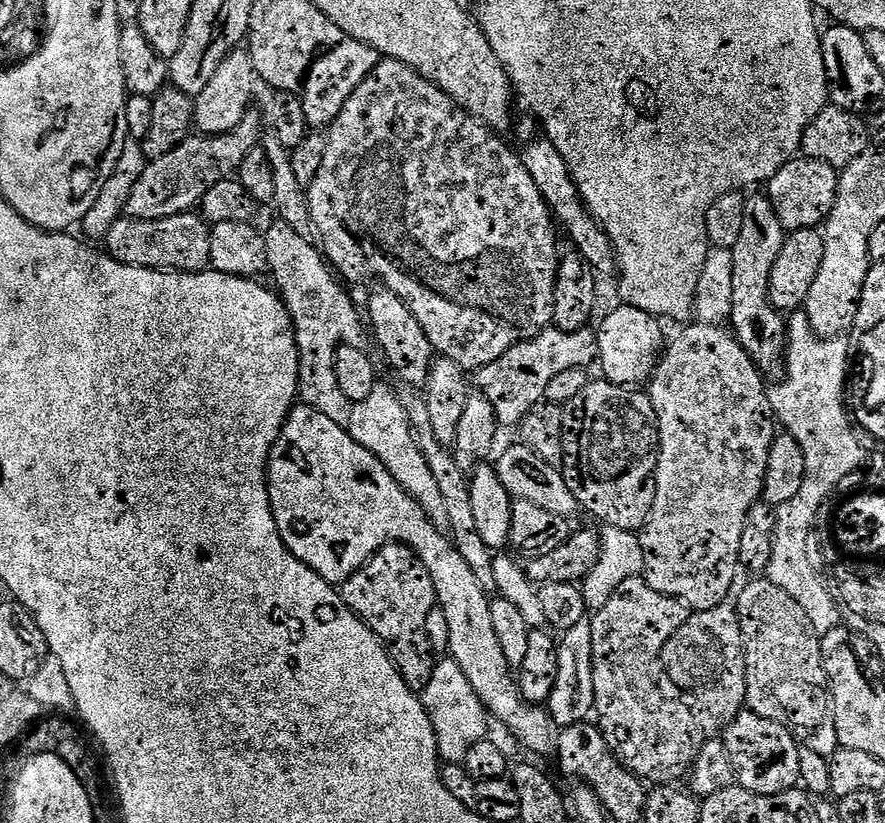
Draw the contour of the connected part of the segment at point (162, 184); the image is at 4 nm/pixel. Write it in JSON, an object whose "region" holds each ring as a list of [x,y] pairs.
{"region":[[[249,110],[232,132],[223,132],[217,136],[186,135],[168,153],[145,163],[142,174],[127,198],[125,215],[129,219],[157,220],[191,211],[210,186],[229,179],[241,165],[244,156],[261,143],[260,128],[262,132],[261,113]]]}

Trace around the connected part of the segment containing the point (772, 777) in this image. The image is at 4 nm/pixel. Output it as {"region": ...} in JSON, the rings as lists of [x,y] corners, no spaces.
{"region":[[[741,710],[724,725],[722,739],[726,754],[730,756],[730,762],[736,771],[736,784],[747,792],[773,796],[799,785],[798,754],[801,745],[791,728],[770,722],[770,718]]]}

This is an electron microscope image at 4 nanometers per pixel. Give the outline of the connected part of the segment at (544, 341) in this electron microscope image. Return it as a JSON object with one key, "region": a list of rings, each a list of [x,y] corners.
{"region":[[[549,326],[542,329],[537,336],[531,336],[528,340],[510,346],[510,350],[502,354],[502,358],[475,369],[474,388],[490,400],[497,425],[518,426],[532,407],[549,395],[548,387],[563,372],[568,372],[571,368],[588,368],[591,364],[595,365],[598,354],[597,333],[591,327],[567,332]]]}

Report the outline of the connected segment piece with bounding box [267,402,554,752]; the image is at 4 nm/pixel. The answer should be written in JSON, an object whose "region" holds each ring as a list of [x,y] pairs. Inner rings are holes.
{"region":[[[303,402],[297,403],[272,444],[272,452],[268,455],[268,493],[281,542],[288,545],[294,558],[310,566],[310,570],[333,586],[349,580],[376,551],[388,544],[404,544],[413,548],[418,558],[422,558],[422,566],[430,570],[430,582],[434,582],[438,612],[444,615],[444,628],[448,631],[447,655],[462,666],[470,686],[474,686],[474,694],[478,694],[495,723],[497,720],[505,724],[516,735],[517,742],[525,744],[530,751],[544,752],[547,748],[549,751],[554,744],[554,724],[543,707],[525,702],[519,683],[508,677],[510,665],[504,648],[498,646],[498,634],[494,634],[494,622],[490,619],[492,600],[489,593],[478,586],[472,564],[466,562],[451,539],[436,528],[434,522],[430,522],[426,510],[422,510],[422,506],[418,506],[418,502],[410,498],[398,482],[394,482],[390,470],[386,470],[386,466],[382,466],[382,462],[378,462],[366,446],[358,446],[341,421],[339,424],[330,417],[328,412],[319,412]]]}

